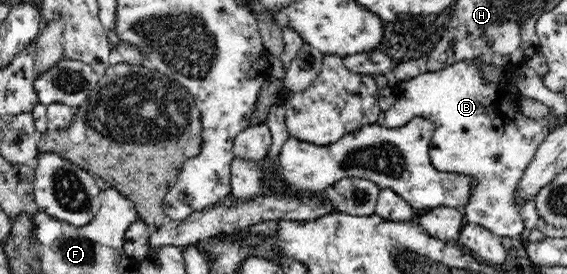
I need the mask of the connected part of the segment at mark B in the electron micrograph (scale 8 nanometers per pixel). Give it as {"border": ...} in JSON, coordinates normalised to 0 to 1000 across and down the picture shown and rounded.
{"border":[[[818,223],[785,245],[783,252],[737,270],[734,281],[691,310],[695,380],[670,420],[670,453],[684,471],[698,471],[716,456],[728,427],[744,427],[765,453],[765,493],[757,522],[757,569],[762,602],[788,631],[813,631],[831,646],[829,734],[815,755],[818,807],[836,810],[885,865],[914,876],[926,858],[926,828],[917,788],[919,759],[908,734],[914,668],[921,631],[959,515],[966,485],[958,453],[924,423],[914,394],[919,347],[910,307],[891,288],[877,303],[861,303],[847,263],[847,234]]]}

